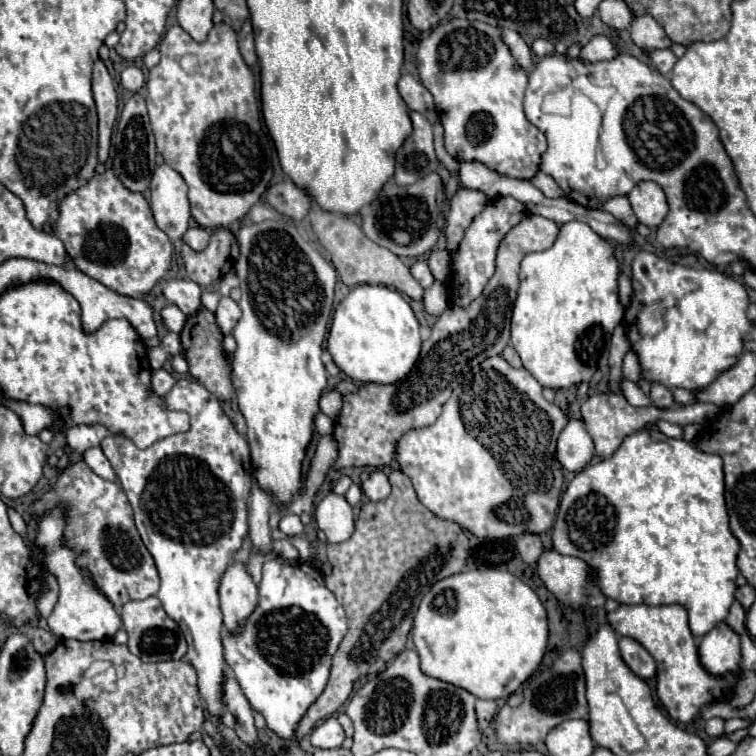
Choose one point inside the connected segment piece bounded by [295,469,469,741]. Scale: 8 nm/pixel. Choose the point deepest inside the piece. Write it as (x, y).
(380, 573)

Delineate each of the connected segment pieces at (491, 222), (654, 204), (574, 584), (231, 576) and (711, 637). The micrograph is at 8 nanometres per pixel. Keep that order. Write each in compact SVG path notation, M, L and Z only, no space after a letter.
M497 197L491 199L485 209L473 219L473 223L467 227L463 241L459 243L457 253L453 255L453 263L451 263L451 281L449 281L449 301L451 305L457 307L467 307L471 301L475 301L489 277L493 277L495 273L495 255L497 255L497 247L501 243L501 239L507 235L507 231L511 227L515 227L523 217L525 217L525 207L523 203L519 203L513 197Z
M641 181L627 195L639 223L655 229L665 219L669 207L663 189L653 181Z
M545 551L537 563L539 577L547 589L571 607L583 607L587 601L589 567L577 557L565 557L557 551Z
M231 563L221 581L219 581L219 599L221 599L221 613L223 613L223 623L227 627L227 631L237 631L243 621L253 613L253 609L257 607L257 585L253 583L251 575L247 573L245 563Z
M719 623L699 641L699 663L713 677L737 673L741 669L739 635L725 623Z

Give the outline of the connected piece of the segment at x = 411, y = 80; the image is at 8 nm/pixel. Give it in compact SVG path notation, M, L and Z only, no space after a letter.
M405 73L399 79L399 93L401 93L401 97L405 99L405 103L407 103L407 107L411 111L425 113L427 109L433 109L433 97L431 97L431 93L411 73Z

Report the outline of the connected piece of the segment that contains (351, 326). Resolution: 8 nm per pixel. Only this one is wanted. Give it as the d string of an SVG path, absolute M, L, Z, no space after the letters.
M359 285L335 309L327 351L335 365L359 383L395 383L415 365L421 349L419 323L403 295L385 285Z

